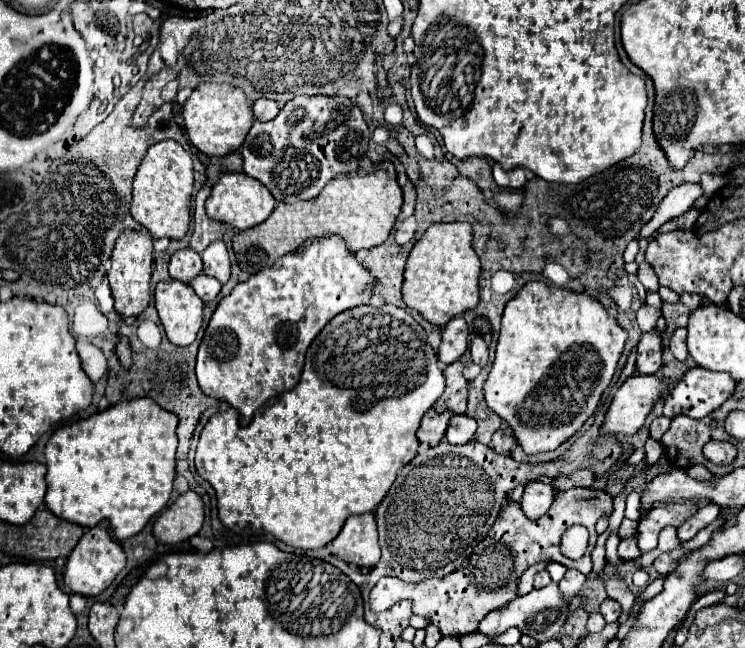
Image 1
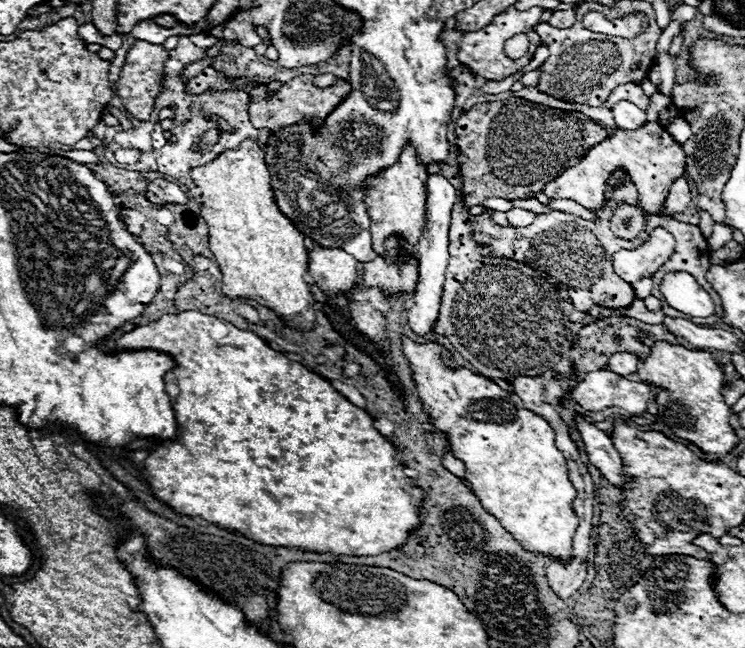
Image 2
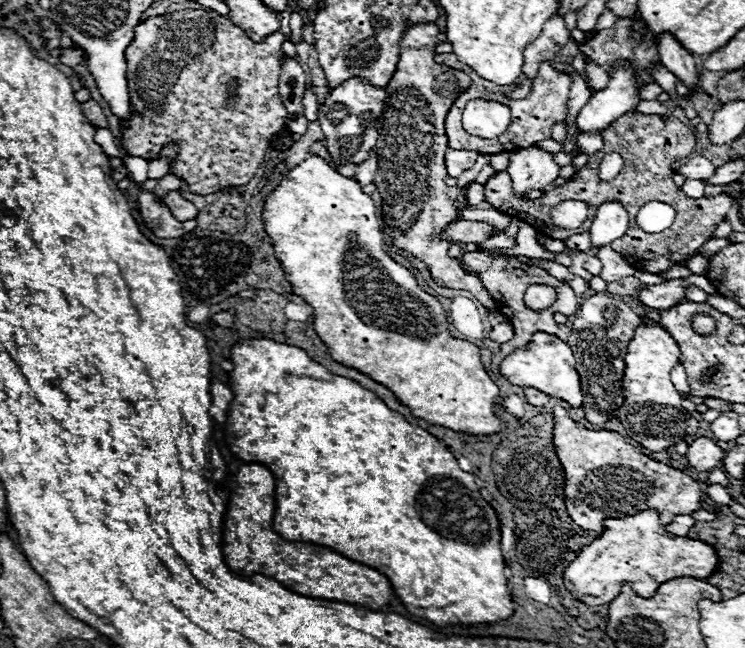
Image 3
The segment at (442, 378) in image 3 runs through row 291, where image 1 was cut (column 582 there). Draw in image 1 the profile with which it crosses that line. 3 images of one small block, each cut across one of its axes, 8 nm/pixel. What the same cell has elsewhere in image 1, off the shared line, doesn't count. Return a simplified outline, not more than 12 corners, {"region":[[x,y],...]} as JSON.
{"region":[[528,282],[506,304],[486,404],[526,454],[594,414],[626,330]]}

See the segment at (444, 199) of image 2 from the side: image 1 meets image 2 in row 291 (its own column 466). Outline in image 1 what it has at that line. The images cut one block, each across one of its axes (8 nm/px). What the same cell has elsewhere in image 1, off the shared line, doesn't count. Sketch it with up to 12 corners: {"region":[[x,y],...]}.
{"region":[[466,414],[450,418],[446,440],[466,444],[474,438],[476,420]]}

